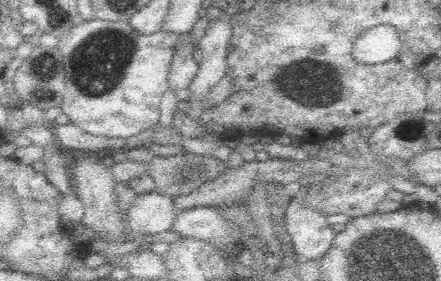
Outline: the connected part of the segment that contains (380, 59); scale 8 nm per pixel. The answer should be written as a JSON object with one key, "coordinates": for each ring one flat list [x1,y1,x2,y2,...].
{"coordinates":[[380,25,366,29,358,37,352,57,358,63,384,63,392,59,398,51,400,51,400,41,394,27]]}

